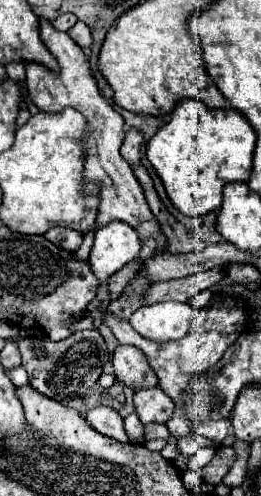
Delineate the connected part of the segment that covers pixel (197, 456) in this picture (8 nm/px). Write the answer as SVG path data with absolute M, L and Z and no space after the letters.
M202 447L202 449L198 449L198 451L190 457L188 467L190 467L192 471L196 471L196 473L202 473L204 465L212 459L212 455L214 455L214 449L210 449L210 447Z

